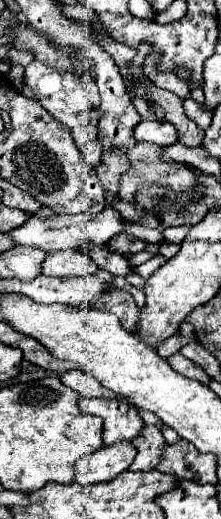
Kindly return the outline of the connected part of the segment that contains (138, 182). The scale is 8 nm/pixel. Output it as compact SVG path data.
M136 143L134 149L126 151L126 159L130 163L128 171L120 177L119 197L132 203L136 189L146 183L164 183L170 189L190 189L194 185L194 169L186 163L166 163L160 161L158 151L162 147L150 143Z

